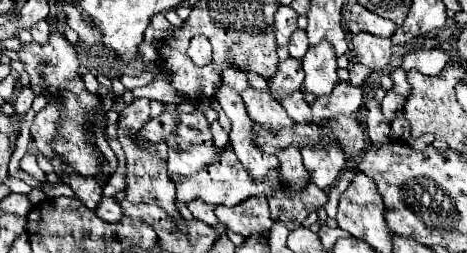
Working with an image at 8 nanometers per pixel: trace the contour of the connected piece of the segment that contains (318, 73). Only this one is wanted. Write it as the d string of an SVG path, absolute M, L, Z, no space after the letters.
M319 43L311 47L303 57L305 81L301 85L303 93L311 93L313 97L329 95L337 83L337 57L333 55L333 47L329 43Z

